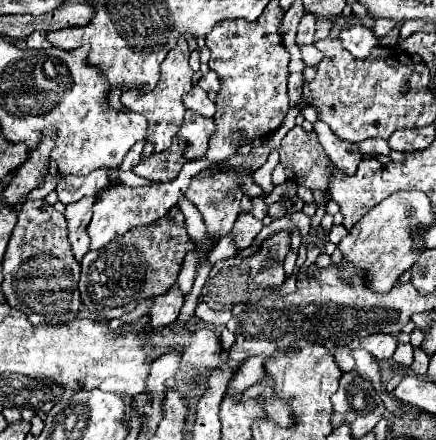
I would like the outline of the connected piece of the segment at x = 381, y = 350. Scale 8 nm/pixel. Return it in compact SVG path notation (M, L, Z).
M382 333L362 337L362 339L358 339L358 343L352 343L352 345L366 349L378 361L380 359L390 359L394 355L394 351L396 351L394 335L382 335Z

